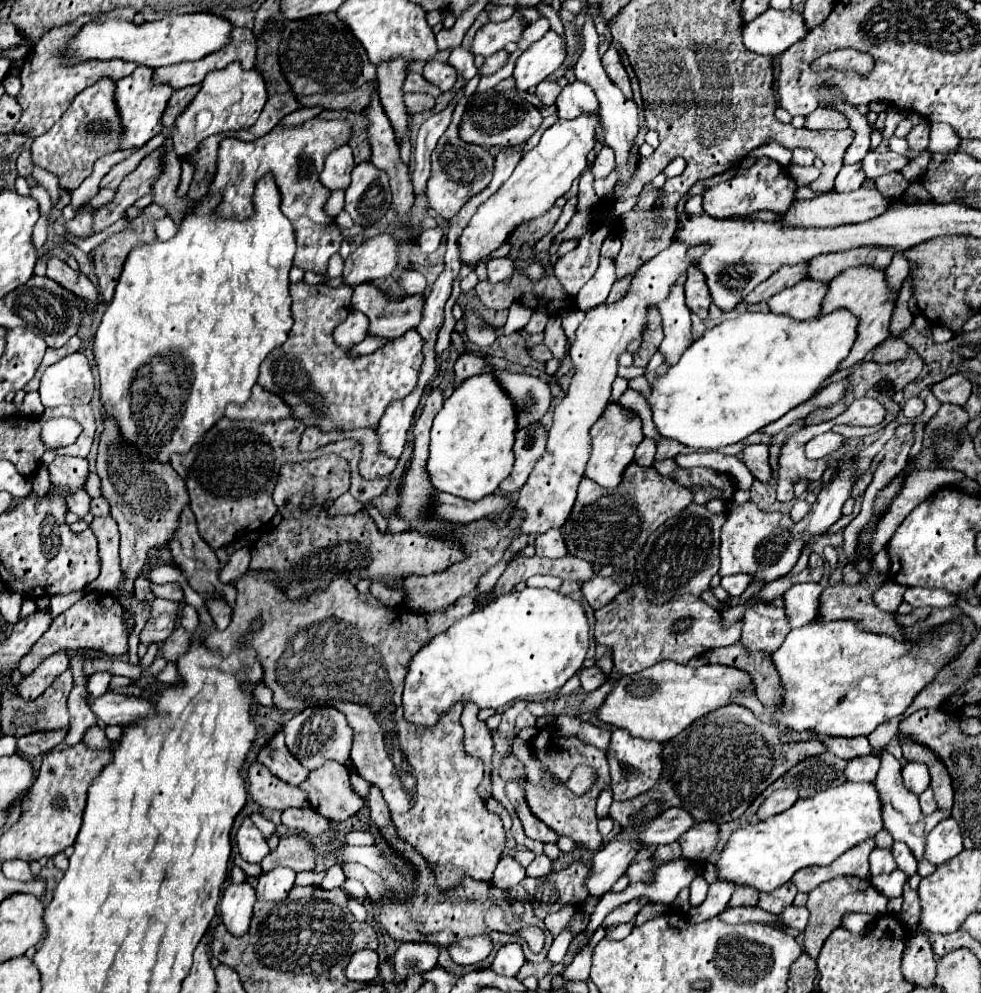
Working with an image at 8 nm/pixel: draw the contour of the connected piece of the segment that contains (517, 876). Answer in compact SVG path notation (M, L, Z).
M501 856L493 872L493 884L505 892L517 886L525 878L525 868L519 866L511 856Z

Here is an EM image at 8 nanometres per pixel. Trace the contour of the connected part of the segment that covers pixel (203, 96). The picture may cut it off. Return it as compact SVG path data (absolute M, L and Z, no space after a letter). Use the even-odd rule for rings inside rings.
M231 62L227 68L207 74L207 78L201 82L199 94L195 96L191 106L187 106L187 110L179 116L179 122L175 122L175 134L171 140L173 140L177 158L183 158L185 154L193 152L199 146L199 142L211 134L253 126L267 98L269 94L267 94L261 72L243 70L239 62Z

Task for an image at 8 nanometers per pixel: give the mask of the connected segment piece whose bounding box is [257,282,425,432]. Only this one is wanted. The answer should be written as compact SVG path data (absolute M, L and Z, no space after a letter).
M305 282L291 284L291 298L293 298L291 316L295 324L291 328L289 340L279 350L273 350L265 358L257 380L261 388L281 396L289 404L289 408L293 410L293 416L299 422L303 422L307 428L315 426L321 432L331 432L331 430L343 432L343 430L377 426L379 418L385 414L385 408L391 402L403 400L417 388L419 374L421 374L425 340L417 334L417 330L409 330L407 334L403 334L401 338L395 338L385 348L379 348L377 352L367 356L351 356L345 348L335 344L333 330L343 322L345 314L349 314L351 294L353 294L351 286L331 288L327 284L317 284L317 286L309 286Z

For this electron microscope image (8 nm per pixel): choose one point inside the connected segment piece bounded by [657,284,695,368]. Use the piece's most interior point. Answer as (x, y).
(676, 321)

